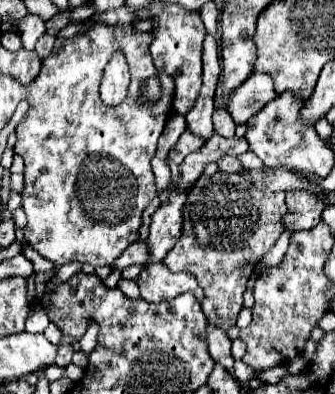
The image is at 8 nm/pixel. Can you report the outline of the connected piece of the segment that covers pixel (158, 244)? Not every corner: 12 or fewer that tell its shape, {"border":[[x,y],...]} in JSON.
{"border":[[174,191],[152,215],[152,263],[164,261],[182,235],[188,191]]}

